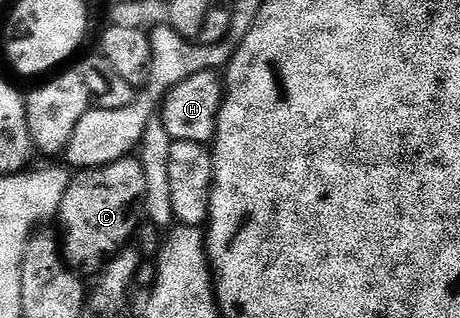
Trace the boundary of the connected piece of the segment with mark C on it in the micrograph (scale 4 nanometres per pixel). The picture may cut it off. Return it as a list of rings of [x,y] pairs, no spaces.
[[[130,155],[115,163],[107,163],[98,169],[82,169],[70,180],[67,191],[63,195],[61,210],[57,212],[56,220],[61,221],[59,240],[61,256],[66,265],[74,271],[81,269],[97,269],[113,260],[122,249],[130,244],[135,230],[139,225],[139,210],[145,196],[145,176],[140,160]]]

